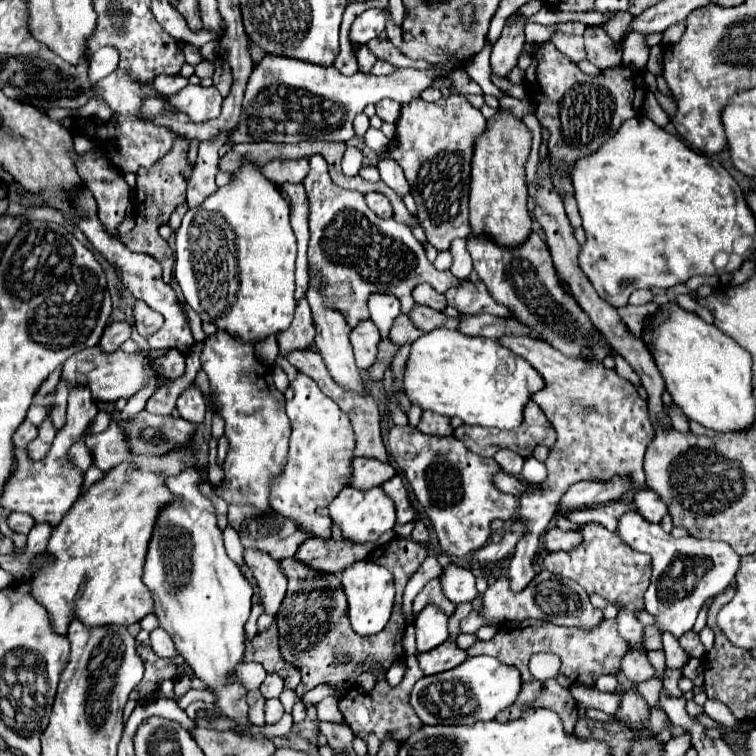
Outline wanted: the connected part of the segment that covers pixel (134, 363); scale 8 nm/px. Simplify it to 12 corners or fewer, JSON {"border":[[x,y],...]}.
{"border":[[98,346],[64,362],[68,386],[96,400],[134,396],[168,384],[142,350],[106,354]]}

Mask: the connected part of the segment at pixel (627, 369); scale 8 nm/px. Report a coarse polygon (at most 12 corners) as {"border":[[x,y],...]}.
{"border":[[614,356],[616,372],[632,382],[636,388],[640,386],[638,374],[632,366],[620,358]]}

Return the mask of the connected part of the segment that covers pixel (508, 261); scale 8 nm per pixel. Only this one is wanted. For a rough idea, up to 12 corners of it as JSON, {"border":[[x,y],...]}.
{"border":[[536,232],[510,250],[466,238],[498,304],[562,354],[592,322],[562,290]]}

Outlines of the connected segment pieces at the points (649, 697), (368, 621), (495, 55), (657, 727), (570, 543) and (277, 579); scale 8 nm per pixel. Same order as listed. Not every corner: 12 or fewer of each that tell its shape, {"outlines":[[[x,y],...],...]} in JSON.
{"outlines":[[[640,682],[640,694],[650,706],[658,704],[658,692],[662,688],[654,682]],[[372,560],[342,570],[354,632],[384,630],[394,604],[390,570]],[[524,18],[506,24],[492,48],[492,72],[506,76],[524,46]],[[650,708],[648,736],[656,736],[668,722],[662,708]],[[550,528],[544,534],[548,552],[572,550],[582,542],[580,532]],[[244,550],[256,576],[258,600],[274,616],[286,594],[280,562],[262,550]]]}

